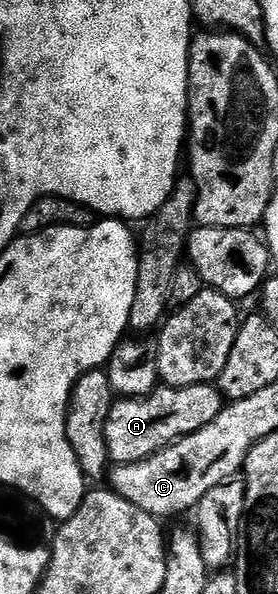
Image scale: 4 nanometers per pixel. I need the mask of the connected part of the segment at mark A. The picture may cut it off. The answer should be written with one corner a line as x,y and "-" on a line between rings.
210,383
188,387
156,386
153,393
143,399
116,398
105,421
105,445
107,458
112,464
136,463
150,455
156,455
171,443
184,439
197,429
205,429
209,421
217,417
225,406
223,394
218,386

